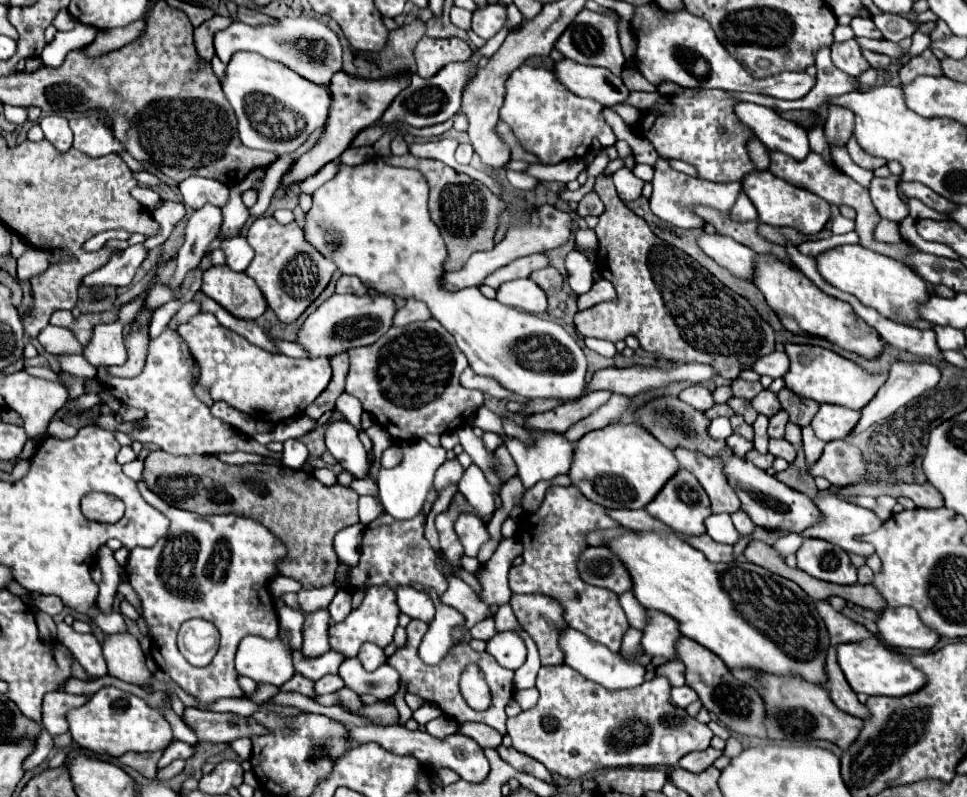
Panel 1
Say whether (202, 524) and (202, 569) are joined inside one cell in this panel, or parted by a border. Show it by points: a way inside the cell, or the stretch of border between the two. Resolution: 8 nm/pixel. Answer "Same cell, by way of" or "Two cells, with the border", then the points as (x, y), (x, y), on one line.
Same cell, by way of (202, 562)

